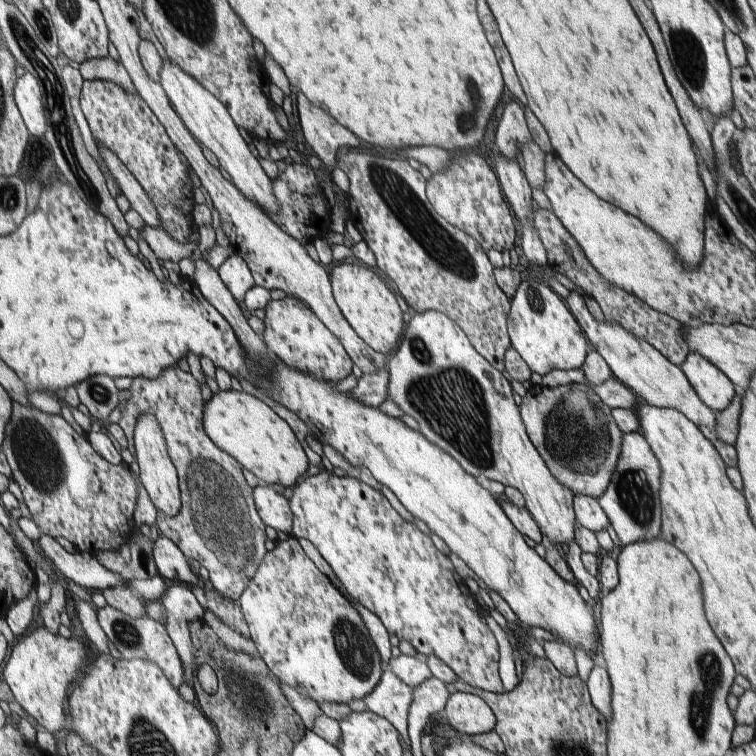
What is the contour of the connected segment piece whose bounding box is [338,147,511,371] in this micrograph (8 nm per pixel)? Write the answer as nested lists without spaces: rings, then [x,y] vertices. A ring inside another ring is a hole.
[[[342,147],[341,154],[338,157],[338,166],[346,173],[346,176],[349,178],[350,190],[348,192],[348,200],[350,203],[350,218],[352,218],[358,228],[359,232],[363,236],[363,240],[369,246],[370,250],[375,254],[377,258],[377,265],[382,274],[386,274],[394,286],[396,286],[396,292],[400,292],[404,297],[404,300],[408,303],[408,306],[411,309],[411,312],[423,313],[434,309],[446,314],[448,318],[451,318],[458,326],[462,327],[462,330],[465,330],[465,333],[470,338],[473,343],[474,348],[478,350],[483,357],[486,357],[498,370],[503,371],[507,368],[507,363],[504,360],[506,350],[510,348],[510,339],[508,338],[508,312],[510,310],[510,300],[506,298],[506,293],[498,286],[496,272],[484,252],[484,248],[475,239],[472,235],[466,234],[464,231],[461,231],[458,227],[455,227],[453,224],[450,224],[445,218],[442,218],[433,207],[433,203],[429,201],[428,197],[428,187],[426,186],[426,178],[416,172],[407,160],[392,160],[392,158],[384,158],[384,156],[376,156],[376,154],[368,154],[368,152],[360,152],[360,150],[345,150]]]

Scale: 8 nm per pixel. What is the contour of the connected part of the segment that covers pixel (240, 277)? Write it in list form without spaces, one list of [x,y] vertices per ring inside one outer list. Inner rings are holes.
[[[232,251],[232,254],[217,268],[218,276],[237,302],[245,300],[245,294],[256,284],[248,263]]]

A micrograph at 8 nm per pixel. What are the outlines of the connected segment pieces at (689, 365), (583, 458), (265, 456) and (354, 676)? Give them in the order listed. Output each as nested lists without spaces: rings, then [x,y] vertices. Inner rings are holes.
[[[690,352],[680,366],[695,391],[713,411],[723,411],[739,393],[733,382],[705,356]]]
[[[587,383],[556,388],[533,385],[520,401],[529,437],[554,476],[576,494],[601,497],[614,478],[622,454],[624,433],[612,416],[612,408]]]
[[[214,387],[214,393],[210,400],[206,401],[203,410],[203,425],[206,434],[213,439],[218,447],[241,462],[242,466],[255,474],[263,484],[282,484],[285,487],[294,487],[297,484],[296,480],[308,470],[308,458],[302,450],[302,444],[296,440],[294,432],[290,430],[290,426],[268,404],[245,391],[232,388],[220,391]]]
[[[288,536],[287,540],[275,541],[275,548],[263,559],[238,603],[249,628],[249,637],[269,669],[282,683],[292,688],[302,684],[317,704],[348,705],[352,700],[363,700],[381,682],[380,676],[384,676],[380,668],[381,655],[376,652],[377,646],[374,646],[373,637],[356,604],[306,556],[296,537]]]

